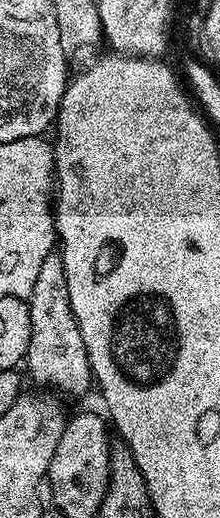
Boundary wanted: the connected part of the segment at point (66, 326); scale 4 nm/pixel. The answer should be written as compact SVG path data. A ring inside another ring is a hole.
M50 254L45 258L45 262L41 262L41 270L37 270L37 280L33 282L33 290L26 301L31 333L25 365L27 364L27 372L31 375L32 382L44 384L47 387L44 389L54 390L56 393L64 392L59 393L64 397L83 396L90 388L92 391L93 377L89 354L85 350L77 318L73 318L73 306L69 306L65 266L58 254Z

